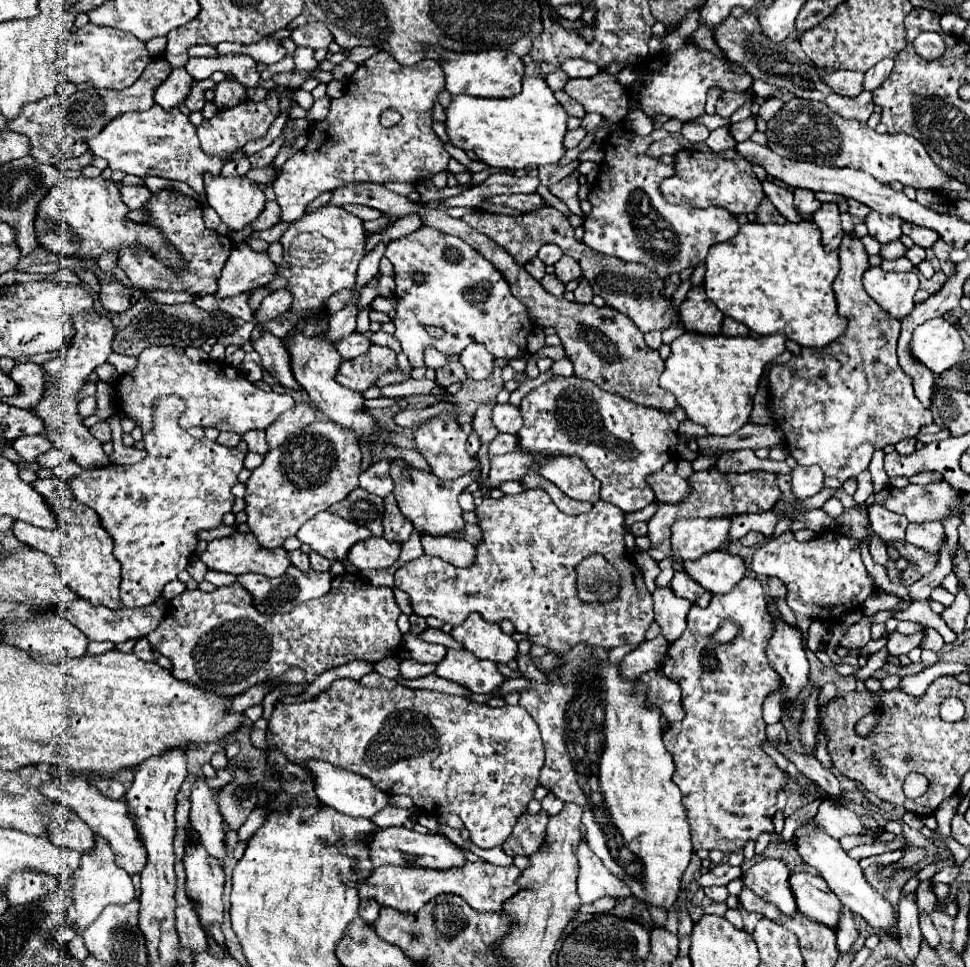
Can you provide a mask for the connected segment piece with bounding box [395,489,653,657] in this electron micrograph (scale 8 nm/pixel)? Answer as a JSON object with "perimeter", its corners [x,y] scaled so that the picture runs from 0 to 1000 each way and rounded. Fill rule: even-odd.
{"perimeter":[[[560,506],[539,508],[535,512],[521,512],[516,516],[498,516],[490,526],[496,537],[498,559],[492,564],[492,574],[486,586],[471,588],[457,578],[434,574],[407,590],[407,607],[418,611],[424,619],[426,632],[434,638],[451,638],[463,646],[475,646],[484,634],[494,634],[500,642],[514,644],[525,640],[531,653],[537,655],[547,667],[560,667],[572,679],[580,679],[593,667],[605,665],[613,671],[630,673],[638,667],[653,667],[665,663],[665,653],[673,642],[673,617],[665,605],[663,593],[655,584],[653,576],[644,570],[642,559],[642,528],[630,520],[611,520],[607,531],[585,533],[574,526],[568,514]],[[607,574],[622,574],[638,590],[638,615],[624,624],[605,624],[595,615],[595,590],[593,586]]]}

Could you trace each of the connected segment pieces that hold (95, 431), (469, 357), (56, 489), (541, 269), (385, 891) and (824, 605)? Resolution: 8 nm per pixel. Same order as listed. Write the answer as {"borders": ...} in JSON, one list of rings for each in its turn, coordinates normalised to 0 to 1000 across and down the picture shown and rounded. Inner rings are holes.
{"borders":[[[[102,435],[102,437],[98,437],[94,444],[94,450],[98,452],[98,454],[102,454],[104,458],[110,458],[110,456],[114,456],[114,444],[112,444],[112,440],[108,437],[108,435]]],[[[486,355],[473,369],[481,390],[486,392],[502,392],[508,386],[508,371],[510,369],[496,355]]],[[[51,493],[51,495],[38,495],[34,499],[38,508],[48,516],[53,526],[57,528],[61,537],[61,547],[51,549],[42,545],[34,545],[24,539],[15,539],[13,551],[20,559],[30,564],[32,568],[44,570],[53,576],[55,586],[63,590],[65,599],[73,607],[75,613],[81,617],[92,619],[96,626],[108,626],[112,630],[123,630],[123,601],[125,601],[125,582],[116,576],[116,557],[106,547],[102,533],[90,524],[77,518],[73,504],[69,497]]],[[[549,266],[543,274],[541,274],[541,280],[552,286],[554,291],[558,291],[562,286],[562,272],[556,268],[556,266]]],[[[481,890],[477,897],[467,897],[461,901],[453,899],[434,899],[434,897],[409,897],[409,895],[393,895],[385,899],[378,913],[372,917],[372,930],[387,930],[395,938],[405,938],[413,944],[430,944],[440,932],[451,926],[469,923],[477,928],[490,942],[514,942],[519,932],[529,928],[535,919],[533,915],[535,899],[531,895],[512,897],[500,890]]],[[[863,547],[851,549],[828,562],[822,559],[815,549],[805,555],[797,555],[789,566],[780,568],[774,588],[782,595],[803,597],[813,609],[811,626],[815,632],[836,640],[861,640],[871,632],[888,628],[890,622],[902,613],[900,599],[896,597],[886,574],[886,559]]]]}

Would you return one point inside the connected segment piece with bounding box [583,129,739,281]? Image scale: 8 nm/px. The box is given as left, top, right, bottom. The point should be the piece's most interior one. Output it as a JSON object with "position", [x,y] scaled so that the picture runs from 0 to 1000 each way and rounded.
{"position":[649,228]}

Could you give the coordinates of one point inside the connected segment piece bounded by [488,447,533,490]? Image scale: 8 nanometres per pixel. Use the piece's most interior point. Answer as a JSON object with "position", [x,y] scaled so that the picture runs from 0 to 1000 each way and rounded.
{"position":[526,483]}

